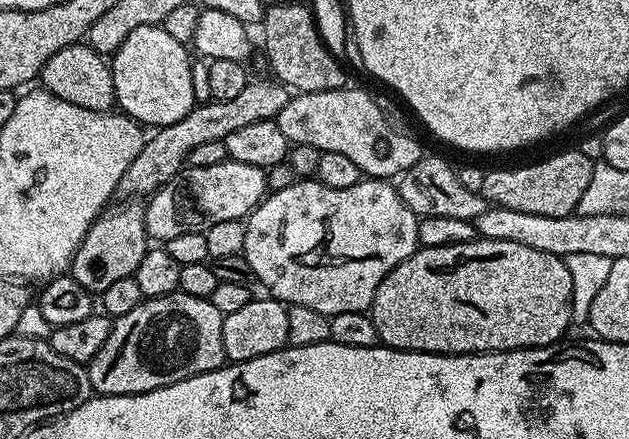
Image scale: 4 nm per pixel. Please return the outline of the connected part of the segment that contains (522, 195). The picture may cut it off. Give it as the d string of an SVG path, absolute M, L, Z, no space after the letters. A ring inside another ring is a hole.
M579 150L549 156L538 164L525 164L522 168L489 168L483 178L480 193L490 205L507 210L523 210L523 214L544 214L547 218L563 218L577 212L579 198L591 182L594 161Z

